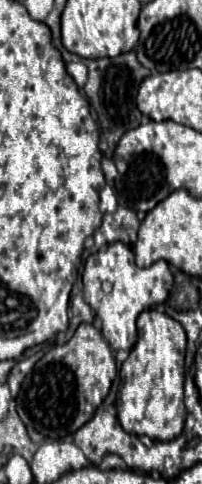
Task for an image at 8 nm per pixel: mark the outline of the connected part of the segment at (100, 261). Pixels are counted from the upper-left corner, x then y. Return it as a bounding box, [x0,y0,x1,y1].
[82,241,172,351]

